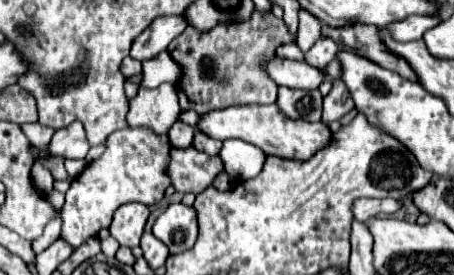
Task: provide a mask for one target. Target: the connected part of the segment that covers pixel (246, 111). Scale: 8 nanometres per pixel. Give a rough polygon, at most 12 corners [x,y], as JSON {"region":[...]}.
{"region":[[272,105],[210,111],[198,129],[308,161],[332,143],[326,123]]}

